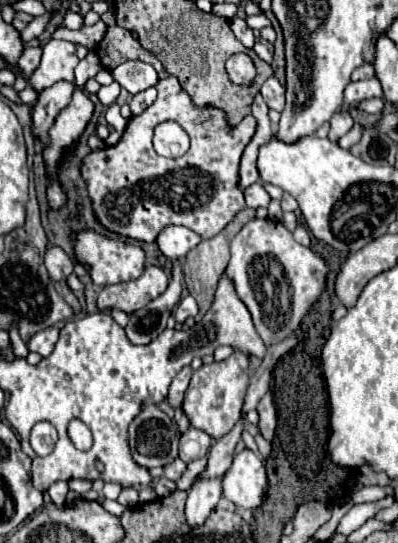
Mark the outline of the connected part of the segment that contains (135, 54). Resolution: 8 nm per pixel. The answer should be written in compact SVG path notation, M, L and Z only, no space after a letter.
M116 24L108 26L104 38L96 46L96 52L98 52L102 66L106 66L106 68L118 66L126 60L142 60L142 62L152 64L156 68L156 72L162 70L162 64L158 62L158 58L152 52L144 50L140 46L140 42L128 30L120 28Z

